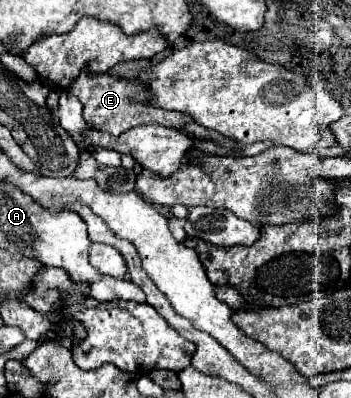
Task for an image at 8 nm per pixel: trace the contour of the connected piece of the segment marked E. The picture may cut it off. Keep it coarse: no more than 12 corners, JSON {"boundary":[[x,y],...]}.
{"boundary":[[82,72],[70,86],[88,126],[114,136],[186,114],[146,106],[136,80]]}

